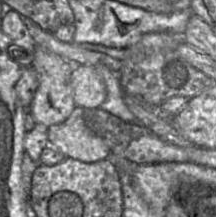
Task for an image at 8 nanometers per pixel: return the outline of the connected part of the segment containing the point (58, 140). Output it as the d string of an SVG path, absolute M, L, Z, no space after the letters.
M76 106L72 114L62 123L48 127L49 145L66 157L93 163L109 158L107 143L86 124L84 108Z

